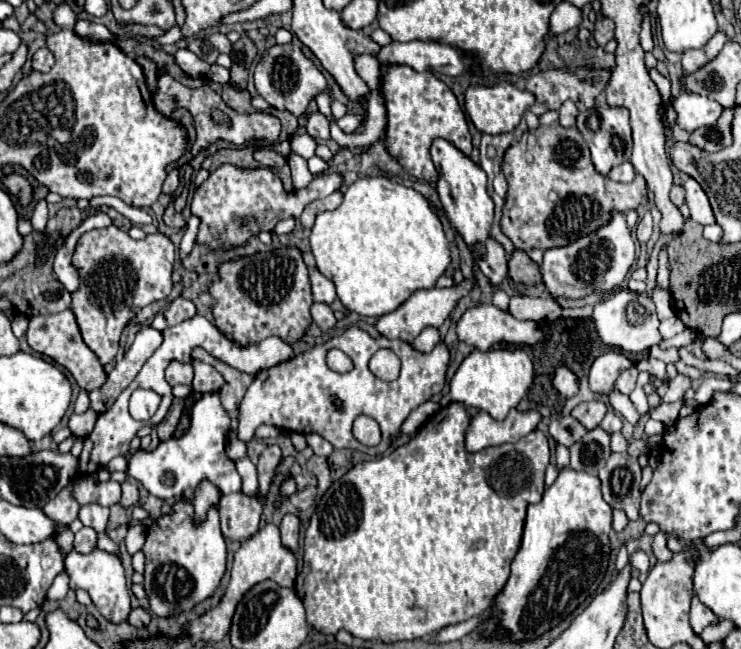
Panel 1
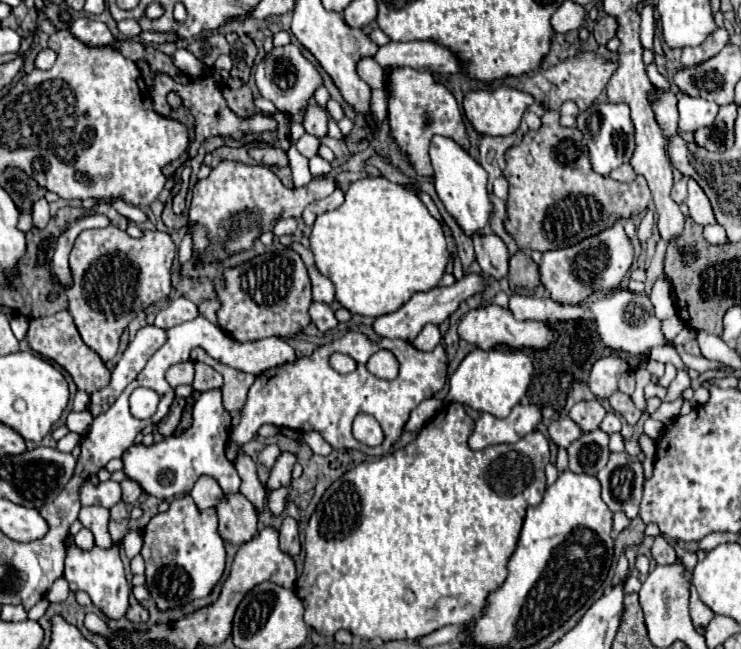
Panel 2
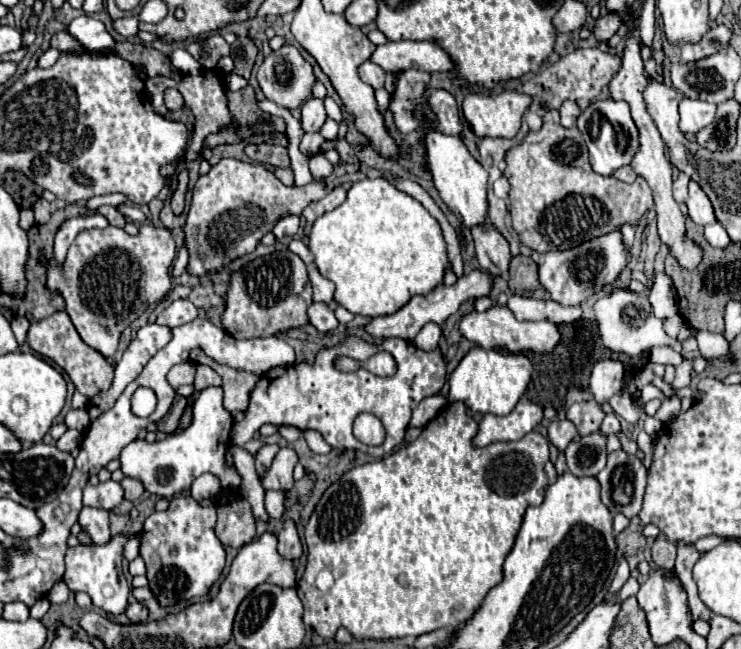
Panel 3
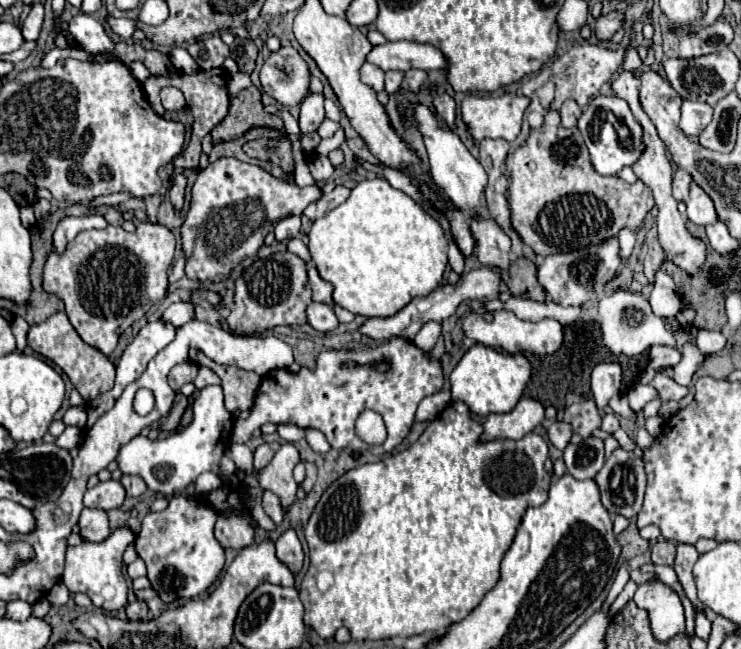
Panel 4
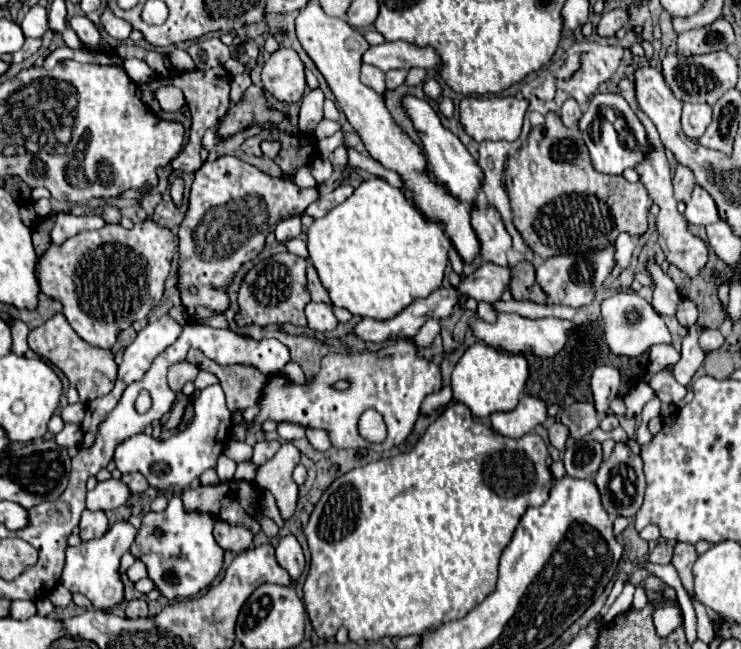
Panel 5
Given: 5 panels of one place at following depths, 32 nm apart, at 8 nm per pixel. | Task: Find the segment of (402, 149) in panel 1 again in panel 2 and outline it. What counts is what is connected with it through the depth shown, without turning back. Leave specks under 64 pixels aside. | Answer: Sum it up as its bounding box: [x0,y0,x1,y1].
[386,68,470,178]

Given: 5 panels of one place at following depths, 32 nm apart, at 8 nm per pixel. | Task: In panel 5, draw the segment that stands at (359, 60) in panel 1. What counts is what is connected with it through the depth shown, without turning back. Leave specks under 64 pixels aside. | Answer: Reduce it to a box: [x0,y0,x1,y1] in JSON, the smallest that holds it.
[362,64,384,94]

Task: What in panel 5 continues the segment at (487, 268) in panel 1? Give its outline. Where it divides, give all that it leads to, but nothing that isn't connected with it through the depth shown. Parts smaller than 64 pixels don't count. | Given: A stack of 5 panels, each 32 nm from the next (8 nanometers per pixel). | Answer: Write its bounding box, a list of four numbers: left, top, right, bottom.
[472,208,512,266]

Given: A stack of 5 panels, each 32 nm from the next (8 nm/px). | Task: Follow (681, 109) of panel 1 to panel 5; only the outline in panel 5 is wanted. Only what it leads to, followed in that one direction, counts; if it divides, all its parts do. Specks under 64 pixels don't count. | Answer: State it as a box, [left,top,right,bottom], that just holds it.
[682,102,712,138]

